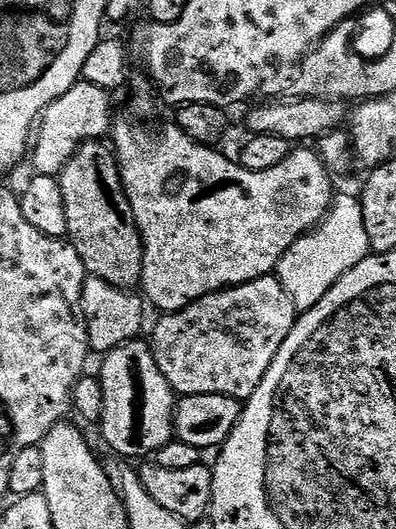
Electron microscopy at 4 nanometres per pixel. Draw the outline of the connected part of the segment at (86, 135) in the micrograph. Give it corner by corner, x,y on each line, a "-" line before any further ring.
80,79
74,87
70,87
70,91
54,99
54,103
44,109
38,118
38,128
30,145
30,161
32,157
32,165
39,176
59,178
60,172
80,145
109,136
114,120
112,121
112,105
108,98
110,93
107,89
92,86
90,82

